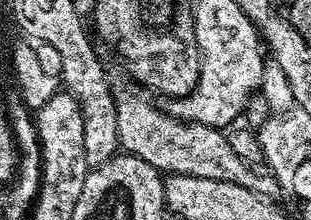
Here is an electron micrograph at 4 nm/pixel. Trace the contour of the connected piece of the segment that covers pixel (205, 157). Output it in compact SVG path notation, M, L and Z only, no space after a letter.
M134 82L113 85L118 143L131 156L139 156L163 174L212 178L220 182L232 182L267 198L277 197L280 185L269 171L261 170L253 163L246 163L237 156L227 140L225 131L203 124L186 124L172 118L161 107L138 96L139 85Z

